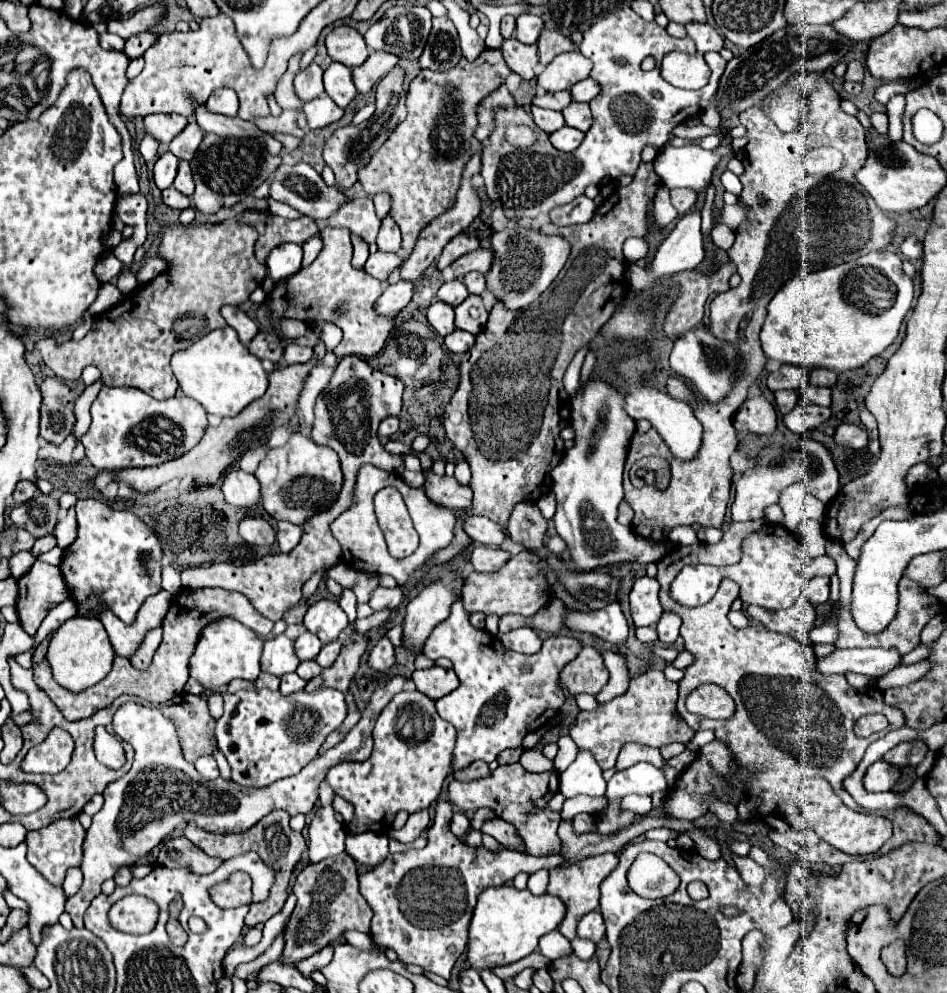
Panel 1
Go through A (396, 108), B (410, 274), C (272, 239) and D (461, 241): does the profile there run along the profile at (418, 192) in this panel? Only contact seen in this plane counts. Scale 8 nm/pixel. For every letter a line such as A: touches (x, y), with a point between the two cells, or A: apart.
A: touches (387, 137)
B: touches (442, 212)
C: apart
D: apart

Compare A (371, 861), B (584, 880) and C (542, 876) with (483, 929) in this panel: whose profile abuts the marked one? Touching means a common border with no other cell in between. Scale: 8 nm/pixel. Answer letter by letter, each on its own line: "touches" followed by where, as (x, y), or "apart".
A: apart
B: touches (561, 902)
C: touches (535, 894)

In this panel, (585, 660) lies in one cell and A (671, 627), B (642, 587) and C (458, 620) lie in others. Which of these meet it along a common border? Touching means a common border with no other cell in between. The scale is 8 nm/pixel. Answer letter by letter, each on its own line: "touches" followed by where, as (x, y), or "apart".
A: apart
B: apart
C: touches (563, 667)

